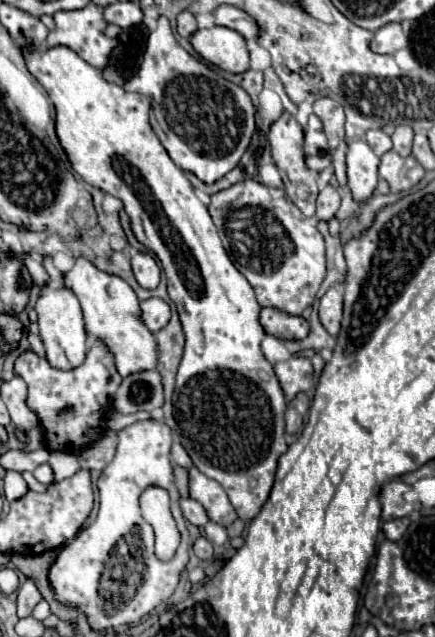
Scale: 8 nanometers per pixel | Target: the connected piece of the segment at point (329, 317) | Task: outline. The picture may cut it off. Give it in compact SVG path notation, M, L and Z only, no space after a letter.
M333 287L321 297L321 305L319 305L319 321L333 337L337 337L339 333L341 311L343 311L343 293Z

